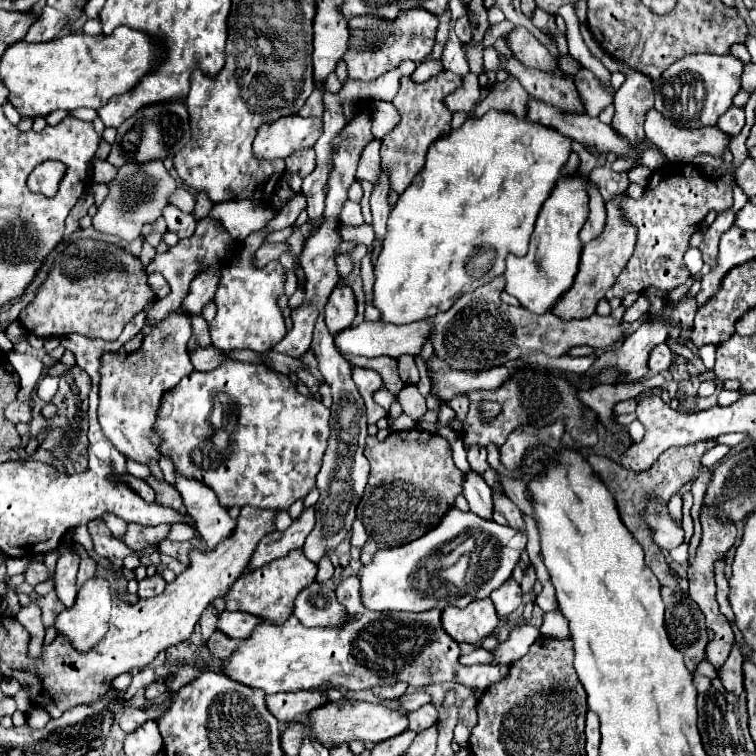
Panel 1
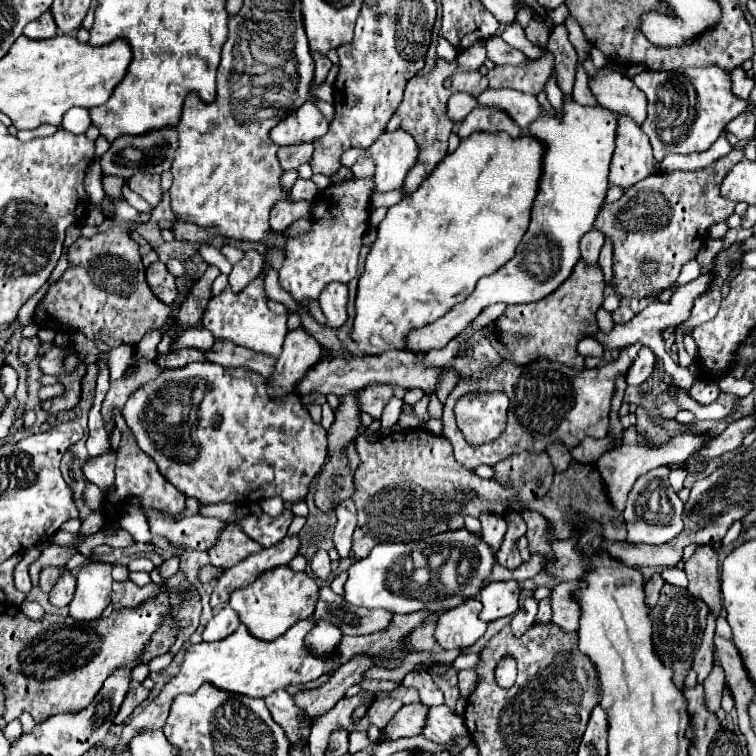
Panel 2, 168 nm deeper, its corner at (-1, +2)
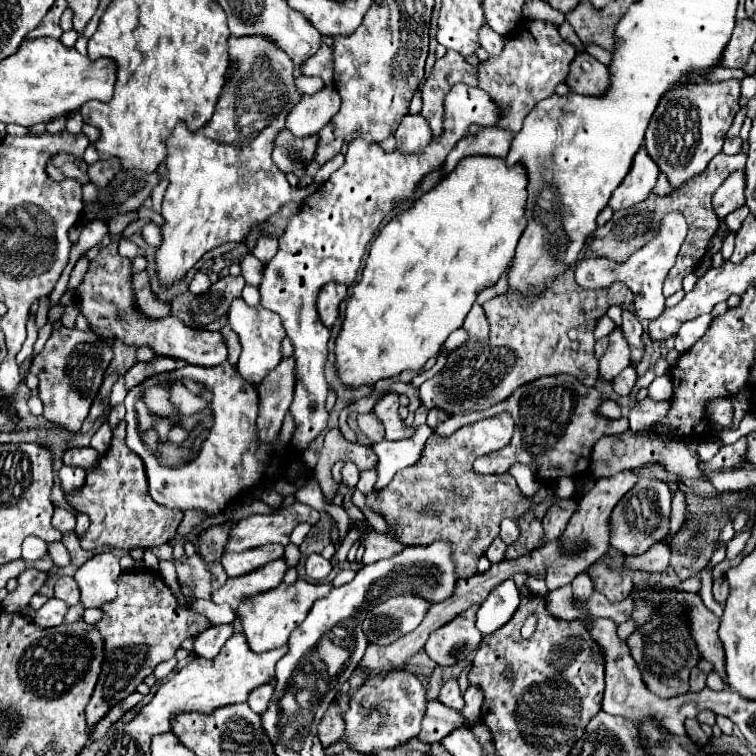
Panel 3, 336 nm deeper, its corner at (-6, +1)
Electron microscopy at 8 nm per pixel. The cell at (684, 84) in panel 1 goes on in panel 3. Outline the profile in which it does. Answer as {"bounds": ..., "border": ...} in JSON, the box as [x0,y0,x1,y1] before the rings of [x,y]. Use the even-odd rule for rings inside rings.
{"bounds":[646,79,740,190],"border":[[[737,79],[723,82],[702,82],[690,86],[676,86],[660,100],[656,114],[646,130],[646,152],[676,190],[690,178],[702,174],[708,162],[722,152],[724,136],[732,126],[736,112],[740,110],[738,98],[730,96],[731,87],[740,87]]]}

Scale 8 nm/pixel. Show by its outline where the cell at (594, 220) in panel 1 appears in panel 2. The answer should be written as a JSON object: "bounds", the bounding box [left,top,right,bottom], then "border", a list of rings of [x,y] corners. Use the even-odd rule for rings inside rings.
{"bounds":[581,229,603,263],"border":[[[591,229],[581,237],[581,257],[587,263],[597,263],[601,245],[603,245],[603,233],[599,229]]]}

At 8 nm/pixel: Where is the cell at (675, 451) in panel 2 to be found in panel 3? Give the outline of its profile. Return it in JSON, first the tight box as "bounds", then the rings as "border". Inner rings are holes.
{"bounds":[546,472,638,590],"border":[[[620,472],[616,476],[596,480],[594,488],[580,500],[580,512],[576,512],[570,518],[564,534],[558,538],[562,552],[560,552],[558,560],[552,562],[552,566],[548,566],[548,572],[546,572],[548,590],[554,590],[554,588],[570,584],[578,574],[586,572],[610,548],[610,544],[608,544],[608,534],[610,534],[608,518],[610,518],[610,512],[618,504],[618,500],[628,490],[632,490],[636,480],[638,480],[638,476],[634,472]]]}

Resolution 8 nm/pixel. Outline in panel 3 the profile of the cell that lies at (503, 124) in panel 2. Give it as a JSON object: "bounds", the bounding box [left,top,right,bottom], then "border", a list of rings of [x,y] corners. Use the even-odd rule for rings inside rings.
{"bounds":[442,126,514,176],"border":[[[496,126],[492,128],[482,128],[476,136],[468,136],[462,138],[452,152],[446,156],[444,162],[444,172],[442,176],[446,176],[448,172],[452,172],[456,168],[456,164],[466,158],[466,156],[496,156],[496,158],[506,158],[510,144],[512,144],[514,134],[508,134],[508,130],[500,130]]]}

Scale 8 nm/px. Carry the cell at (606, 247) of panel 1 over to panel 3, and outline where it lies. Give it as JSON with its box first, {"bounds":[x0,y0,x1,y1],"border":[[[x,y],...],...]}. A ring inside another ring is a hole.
{"bounds":[418,270,634,414],"border":[[[574,270],[556,278],[554,284],[536,298],[524,298],[514,292],[496,296],[482,304],[490,324],[488,342],[466,342],[452,350],[440,374],[418,388],[420,400],[428,410],[440,408],[448,414],[468,414],[506,400],[516,388],[542,376],[570,374],[590,388],[598,378],[598,360],[594,356],[596,340],[592,336],[596,320],[604,316],[610,306],[628,306],[632,300],[634,296],[626,286],[610,286],[608,290],[578,288]]]}

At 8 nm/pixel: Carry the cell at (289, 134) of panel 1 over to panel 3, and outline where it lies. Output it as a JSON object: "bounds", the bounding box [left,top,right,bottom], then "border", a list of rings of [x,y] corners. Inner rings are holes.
{"bounds":[286,86,340,138],"border":[[[324,86],[316,94],[306,94],[286,116],[286,126],[296,138],[308,138],[318,134],[332,116],[340,110],[340,94],[336,86]]]}

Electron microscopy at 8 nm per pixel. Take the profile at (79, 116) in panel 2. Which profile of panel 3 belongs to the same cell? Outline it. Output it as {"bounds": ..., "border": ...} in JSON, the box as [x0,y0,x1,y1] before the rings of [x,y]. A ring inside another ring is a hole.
{"bounds":[64,112,84,134],"border":[[[72,112],[72,118],[66,120],[66,126],[64,126],[64,132],[70,132],[70,134],[78,134],[82,130],[84,122],[82,122],[82,116],[78,112]]]}

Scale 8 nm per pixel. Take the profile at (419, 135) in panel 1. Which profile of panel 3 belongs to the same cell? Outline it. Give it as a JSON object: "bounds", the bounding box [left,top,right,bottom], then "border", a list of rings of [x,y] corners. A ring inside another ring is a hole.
{"bounds":[420,52,478,136],"border":[[[446,52],[444,58],[436,60],[432,74],[428,76],[424,86],[420,88],[422,100],[424,100],[422,114],[424,114],[424,118],[428,118],[434,136],[440,136],[440,130],[442,130],[442,100],[444,100],[444,94],[448,94],[448,90],[456,82],[478,84],[476,82],[476,68],[470,66],[460,54]]]}

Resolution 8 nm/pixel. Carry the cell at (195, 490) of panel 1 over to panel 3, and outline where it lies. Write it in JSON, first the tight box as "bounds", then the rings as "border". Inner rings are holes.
{"bounds":[222,544,284,578],"border":[[[280,544],[260,546],[256,550],[248,550],[242,554],[224,554],[222,566],[230,578],[238,578],[238,576],[250,574],[282,556],[284,556],[284,546],[280,546]]]}

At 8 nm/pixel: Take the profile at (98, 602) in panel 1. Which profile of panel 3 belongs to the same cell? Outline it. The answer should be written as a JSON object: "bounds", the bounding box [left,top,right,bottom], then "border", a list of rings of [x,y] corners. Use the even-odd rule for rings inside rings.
{"bounds":[74,552,122,608],"border":[[[102,552],[90,558],[74,574],[82,592],[80,604],[84,608],[100,608],[102,604],[112,602],[116,598],[120,574],[122,570],[120,570],[116,554]]]}

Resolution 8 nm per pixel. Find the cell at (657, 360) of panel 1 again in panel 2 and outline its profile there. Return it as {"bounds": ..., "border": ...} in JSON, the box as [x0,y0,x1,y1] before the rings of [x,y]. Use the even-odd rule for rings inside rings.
{"bounds":[627,347,657,385],"border":[[[643,347],[643,349],[639,351],[637,359],[633,361],[629,373],[627,373],[627,383],[629,383],[629,385],[641,385],[643,381],[647,381],[647,377],[649,377],[649,375],[653,373],[653,369],[655,369],[655,361],[657,361],[655,353],[653,353],[651,349],[645,349],[645,347]]]}

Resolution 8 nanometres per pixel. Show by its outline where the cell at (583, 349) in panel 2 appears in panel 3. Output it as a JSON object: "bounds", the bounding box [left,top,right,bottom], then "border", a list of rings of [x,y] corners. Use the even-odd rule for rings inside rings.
{"bounds":[594,316,616,340],"border":[[[602,316],[602,318],[598,320],[596,328],[594,328],[594,338],[596,338],[596,340],[600,340],[602,336],[608,336],[614,328],[616,328],[616,326],[614,326],[614,322],[612,322],[608,316]]]}

